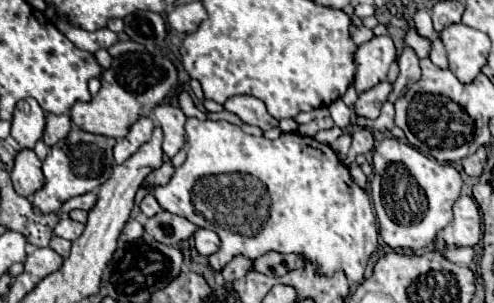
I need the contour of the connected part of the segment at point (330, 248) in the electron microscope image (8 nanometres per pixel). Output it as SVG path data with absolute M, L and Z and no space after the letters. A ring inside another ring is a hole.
M187 119L185 129L187 159L175 169L167 185L153 189L153 195L165 211L181 215L197 227L211 229L219 235L221 247L209 257L209 265L215 271L223 269L235 255L257 259L267 251L279 251L305 255L307 261L317 263L323 275L333 275L343 269L349 281L363 281L365 265L377 249L377 221L367 193L357 183L351 185L349 169L337 159L329 145L299 133L281 133L277 141L269 141L265 137L247 135L241 127L227 121Z

